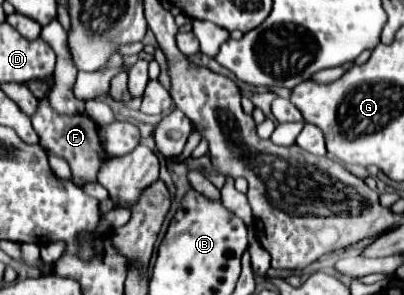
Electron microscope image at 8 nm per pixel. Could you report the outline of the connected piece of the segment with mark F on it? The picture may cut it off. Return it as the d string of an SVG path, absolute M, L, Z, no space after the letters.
M41 99L39 109L37 109L37 113L31 117L31 121L33 121L33 127L35 127L37 135L39 135L39 139L41 139L39 143L45 145L47 151L53 151L53 153L65 157L65 159L69 161L69 165L71 165L73 175L83 177L83 179L87 179L87 181L95 181L97 171L99 171L99 165L101 165L109 155L103 151L103 147L101 147L101 143L99 143L97 125L95 125L87 115L71 115L71 117L57 115L57 113L49 107L47 99Z

